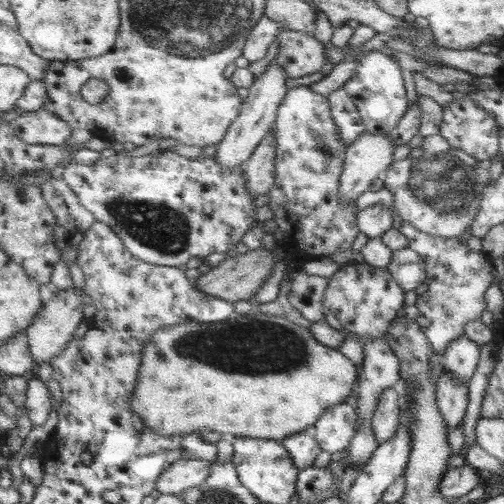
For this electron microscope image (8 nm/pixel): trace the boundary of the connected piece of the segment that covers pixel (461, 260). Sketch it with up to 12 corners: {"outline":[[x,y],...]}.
{"outline":[[390,190],[364,192],[384,205],[421,255],[429,284],[416,321],[444,354],[488,310],[487,254],[460,237],[423,232],[396,213]]}

